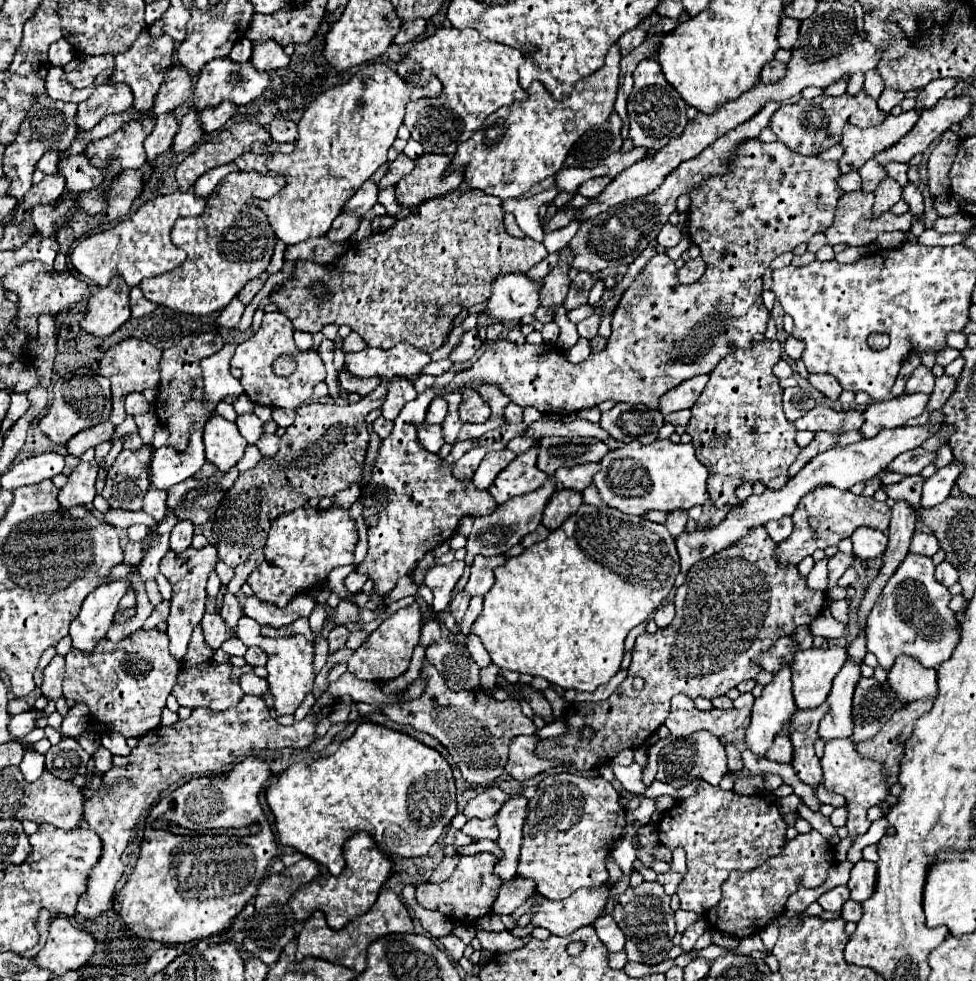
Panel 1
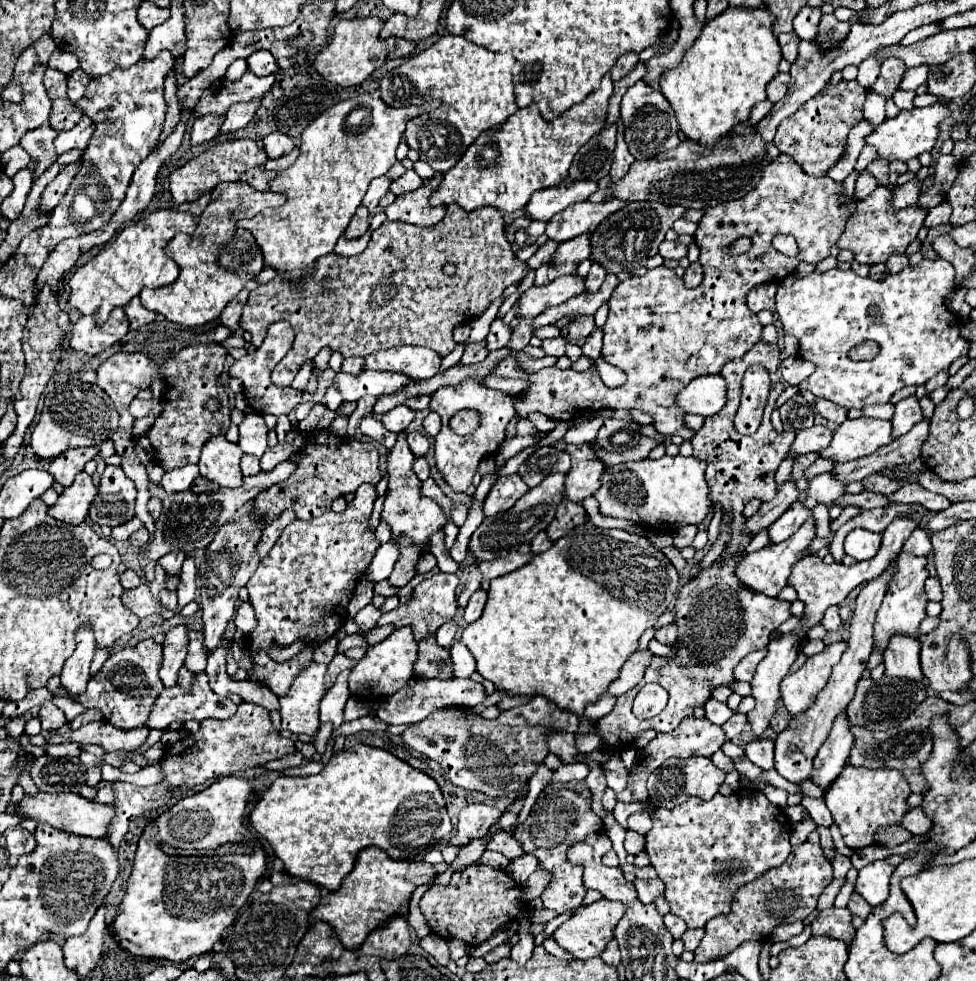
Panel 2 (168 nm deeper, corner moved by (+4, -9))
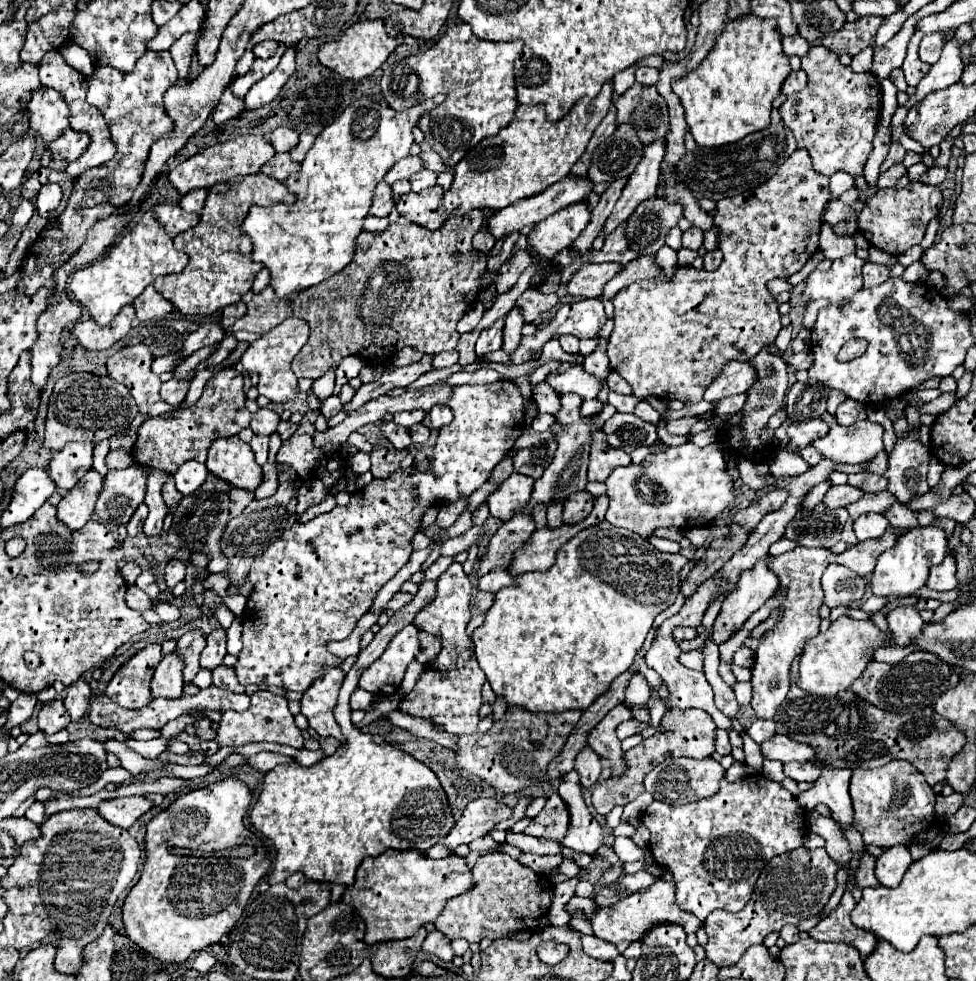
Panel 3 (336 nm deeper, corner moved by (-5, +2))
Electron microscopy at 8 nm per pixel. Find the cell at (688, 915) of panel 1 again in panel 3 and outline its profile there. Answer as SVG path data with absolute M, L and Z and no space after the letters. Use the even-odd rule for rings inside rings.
M658 879L654 885L638 893L632 893L630 897L624 897L622 901L614 905L598 907L590 919L592 935L616 945L616 949L622 953L632 941L640 941L640 937L656 923L676 923L676 925L682 925L686 933L694 933L698 927L702 927L702 921L698 921L698 917L694 917L692 913L678 909L676 899L674 899L674 889L676 889L674 881Z

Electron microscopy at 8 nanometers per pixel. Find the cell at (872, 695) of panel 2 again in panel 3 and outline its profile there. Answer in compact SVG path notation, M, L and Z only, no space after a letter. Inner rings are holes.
M914 651L896 665L872 661L864 669L862 677L858 677L858 681L854 681L850 689L854 691L854 695L862 697L864 701L870 701L870 705L876 705L878 709L890 713L914 713L918 709L932 707L936 699L942 693L946 693L948 677L950 677L950 667L938 655L928 651Z

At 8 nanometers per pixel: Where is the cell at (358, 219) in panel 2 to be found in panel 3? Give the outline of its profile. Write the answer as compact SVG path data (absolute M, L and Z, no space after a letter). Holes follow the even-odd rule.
M380 183L376 189L374 189L374 197L372 197L372 207L370 207L370 215L374 217L386 217L390 213L394 205L394 195L392 195L392 189L388 183Z

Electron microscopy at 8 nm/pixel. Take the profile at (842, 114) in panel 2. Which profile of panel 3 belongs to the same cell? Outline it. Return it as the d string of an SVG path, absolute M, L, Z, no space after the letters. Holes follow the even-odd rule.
M810 47L810 51L802 57L802 69L808 75L808 85L790 95L780 107L782 125L794 133L798 147L806 149L812 157L814 169L822 175L834 175L836 171L848 171L852 177L860 175L866 159L872 151L872 139L876 133L878 117L880 117L880 81L874 73L854 73L850 67L844 67L838 55L830 53L826 47Z

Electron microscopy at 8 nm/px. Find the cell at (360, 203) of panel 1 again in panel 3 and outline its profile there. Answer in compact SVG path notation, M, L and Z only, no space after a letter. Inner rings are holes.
M404 157L402 161L398 161L398 163L386 173L384 181L386 181L388 185L392 185L392 183L398 181L398 179L408 179L410 175L418 173L422 167L424 167L424 165L422 165L420 157Z

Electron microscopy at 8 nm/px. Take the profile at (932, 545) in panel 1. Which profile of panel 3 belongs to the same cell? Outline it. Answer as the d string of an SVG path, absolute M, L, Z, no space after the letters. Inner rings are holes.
M896 503L896 505L892 505L890 509L886 509L884 515L886 515L886 519L890 521L892 527L900 527L900 529L920 527L920 525L918 525L918 519L916 519L916 513L914 513L910 507L902 505L902 503Z

